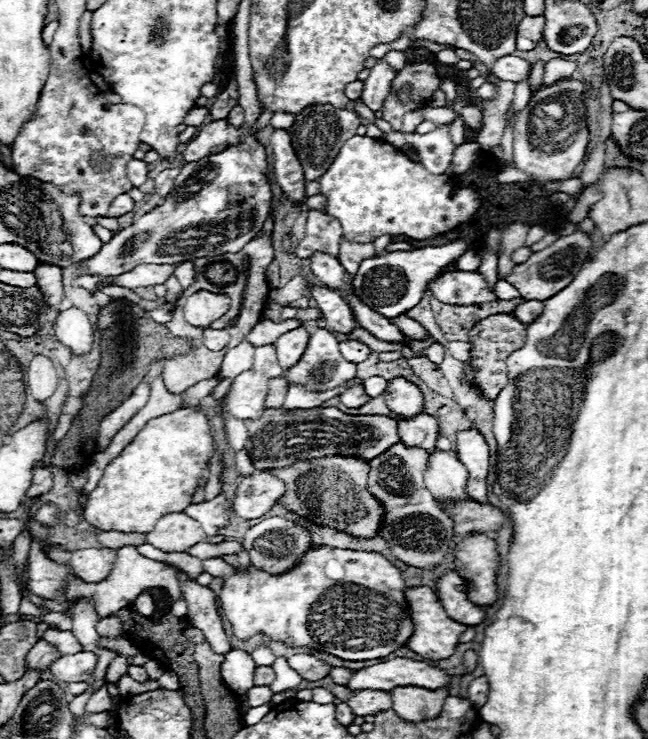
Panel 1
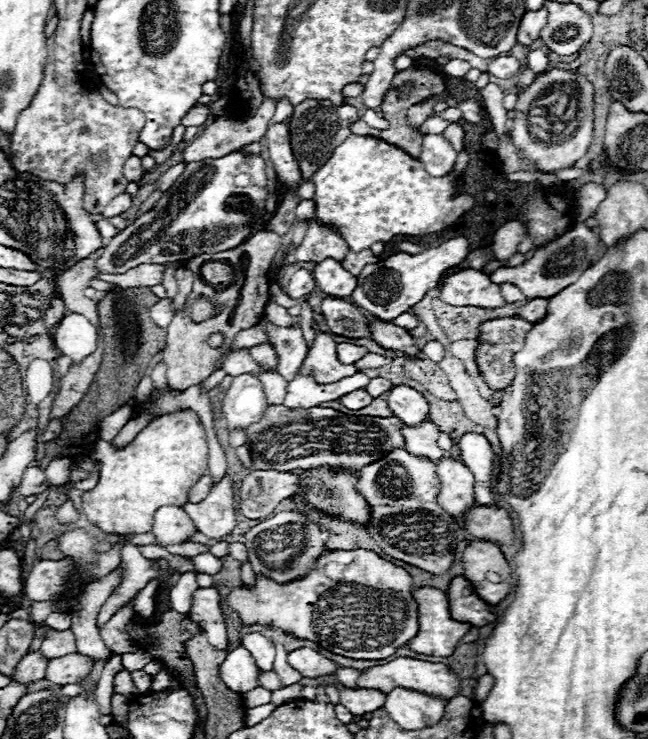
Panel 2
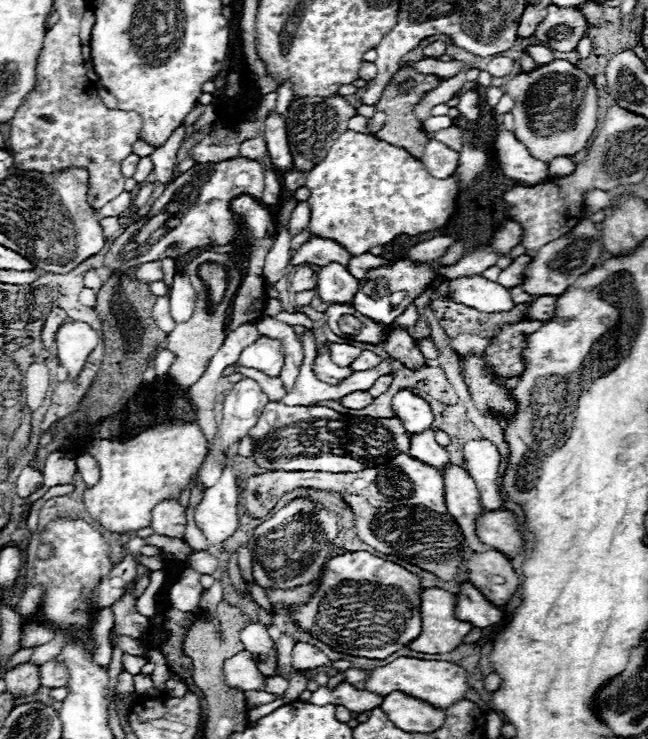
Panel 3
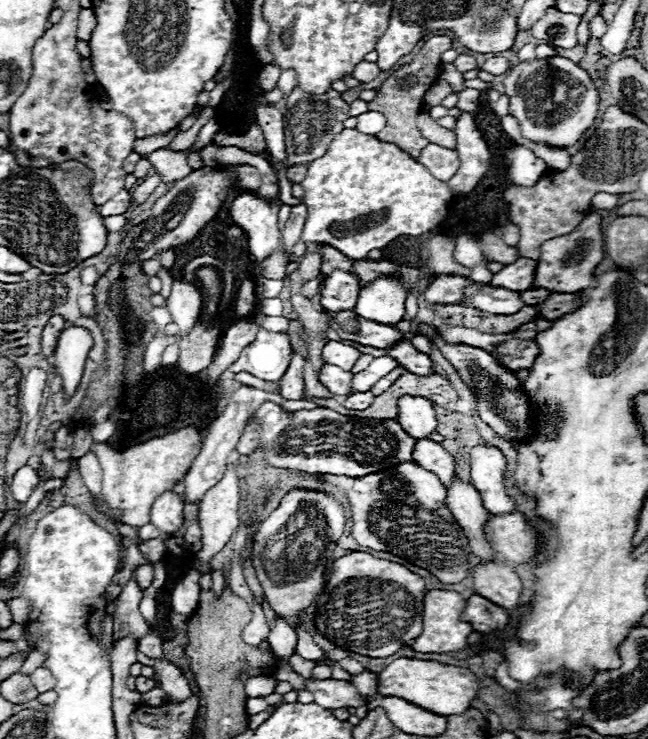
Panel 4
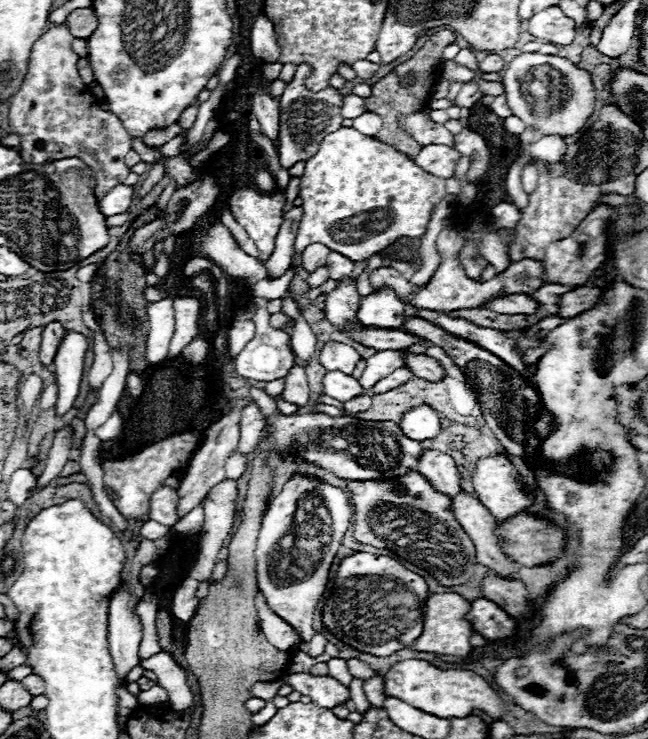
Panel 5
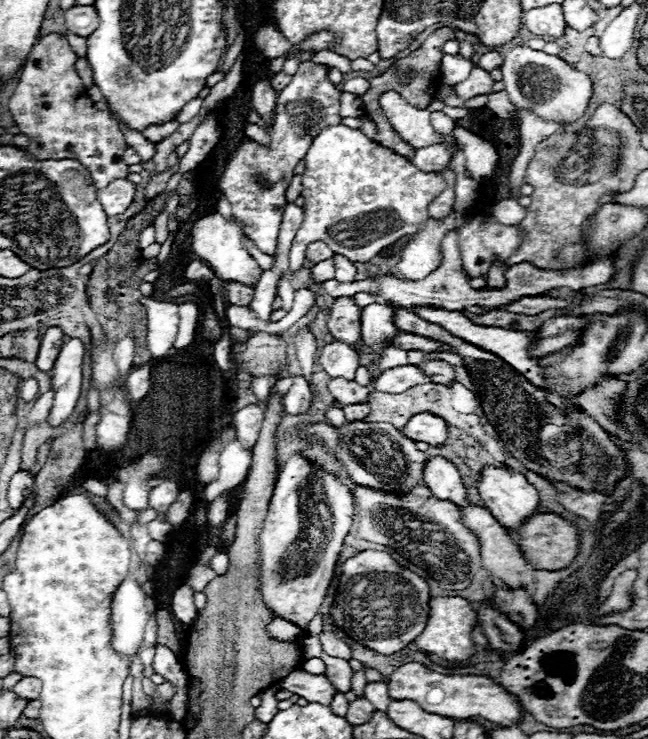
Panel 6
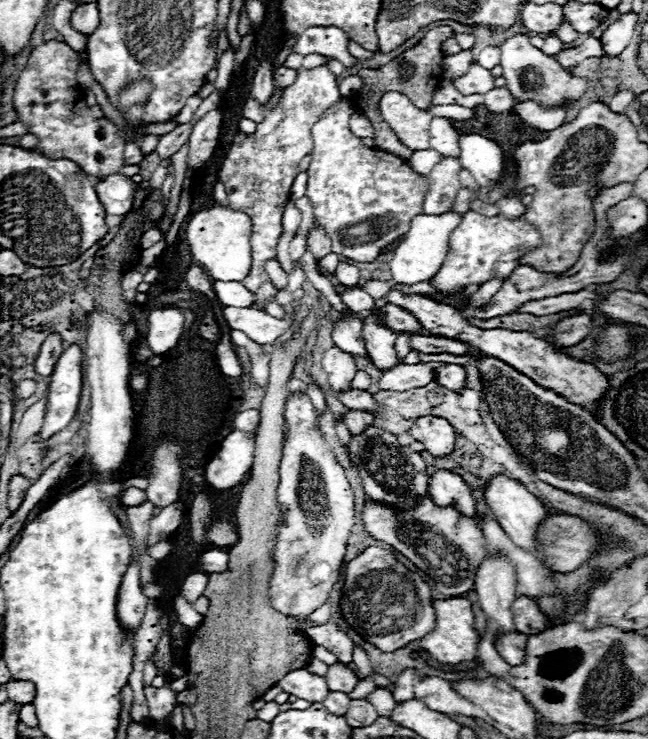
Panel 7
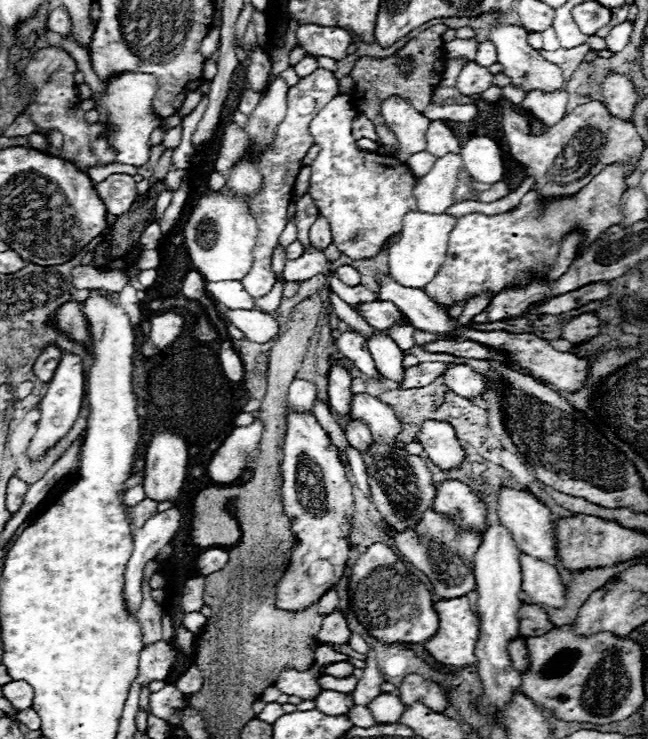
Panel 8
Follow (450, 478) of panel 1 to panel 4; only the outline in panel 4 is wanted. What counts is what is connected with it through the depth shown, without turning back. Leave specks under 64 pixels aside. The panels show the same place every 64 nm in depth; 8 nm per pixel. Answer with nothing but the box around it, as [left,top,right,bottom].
[448,478,498,562]

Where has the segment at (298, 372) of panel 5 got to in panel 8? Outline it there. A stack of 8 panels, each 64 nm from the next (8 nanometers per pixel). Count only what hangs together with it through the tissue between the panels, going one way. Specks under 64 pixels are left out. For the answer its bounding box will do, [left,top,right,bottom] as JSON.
[278,414,354,610]

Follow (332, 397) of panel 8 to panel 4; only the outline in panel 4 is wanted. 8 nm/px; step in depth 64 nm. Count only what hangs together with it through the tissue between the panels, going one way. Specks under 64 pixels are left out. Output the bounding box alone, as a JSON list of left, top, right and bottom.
[322,340,360,370]

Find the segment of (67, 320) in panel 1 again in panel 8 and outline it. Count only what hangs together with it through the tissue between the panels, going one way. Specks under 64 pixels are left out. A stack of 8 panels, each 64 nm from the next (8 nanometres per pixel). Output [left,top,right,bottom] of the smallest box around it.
[26,354,84,460]

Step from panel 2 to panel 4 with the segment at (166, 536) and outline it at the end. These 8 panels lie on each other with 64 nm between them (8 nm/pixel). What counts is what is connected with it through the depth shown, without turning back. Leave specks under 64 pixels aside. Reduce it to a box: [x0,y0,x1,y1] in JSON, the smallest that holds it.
[150,492,184,534]

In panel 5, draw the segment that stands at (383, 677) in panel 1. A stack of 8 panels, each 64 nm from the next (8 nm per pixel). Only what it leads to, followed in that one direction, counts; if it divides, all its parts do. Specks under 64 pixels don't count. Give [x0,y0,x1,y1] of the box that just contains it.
[384,660,508,720]

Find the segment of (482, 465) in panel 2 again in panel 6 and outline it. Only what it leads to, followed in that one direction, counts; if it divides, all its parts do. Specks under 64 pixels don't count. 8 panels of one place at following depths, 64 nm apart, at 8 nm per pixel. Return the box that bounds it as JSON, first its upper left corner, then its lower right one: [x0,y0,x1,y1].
[478,466,540,532]

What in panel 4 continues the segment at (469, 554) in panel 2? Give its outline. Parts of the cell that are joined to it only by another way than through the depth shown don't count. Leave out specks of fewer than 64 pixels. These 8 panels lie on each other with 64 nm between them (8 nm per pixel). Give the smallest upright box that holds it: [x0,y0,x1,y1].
[474,562,522,610]

